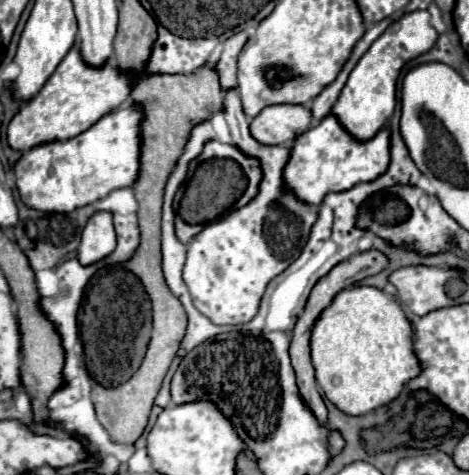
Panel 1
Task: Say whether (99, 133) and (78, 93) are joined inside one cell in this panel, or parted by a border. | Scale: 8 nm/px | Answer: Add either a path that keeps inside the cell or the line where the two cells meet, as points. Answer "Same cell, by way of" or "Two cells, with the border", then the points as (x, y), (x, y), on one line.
Two cells, with the border (59, 141), (73, 139), (73, 137), (77, 137), (83, 131), (87, 131), (89, 127), (92, 127), (99, 119), (102, 119), (110, 112), (130, 106)

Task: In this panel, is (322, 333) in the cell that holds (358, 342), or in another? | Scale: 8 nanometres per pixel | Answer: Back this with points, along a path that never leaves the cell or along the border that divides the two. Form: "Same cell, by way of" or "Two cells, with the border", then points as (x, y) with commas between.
Same cell, by way of (341, 339)

